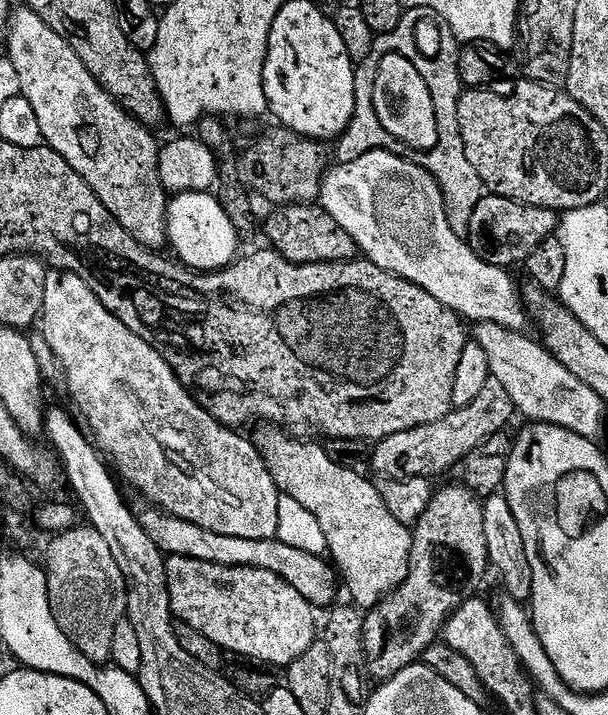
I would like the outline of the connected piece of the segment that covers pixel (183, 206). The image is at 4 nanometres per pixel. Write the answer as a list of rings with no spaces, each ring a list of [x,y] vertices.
[[[182,192],[171,197],[168,205],[168,244],[176,251],[174,256],[179,263],[200,274],[227,268],[238,256],[234,226],[224,213],[219,199],[212,192]]]

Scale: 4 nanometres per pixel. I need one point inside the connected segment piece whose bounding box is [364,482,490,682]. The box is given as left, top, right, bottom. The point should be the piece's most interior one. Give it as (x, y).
(449, 559)

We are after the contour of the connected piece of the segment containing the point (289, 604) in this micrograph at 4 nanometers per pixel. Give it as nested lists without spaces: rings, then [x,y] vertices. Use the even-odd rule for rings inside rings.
[[[168,556],[166,574],[175,619],[194,626],[198,634],[206,634],[225,653],[237,652],[237,657],[264,666],[287,666],[317,643],[317,609],[294,586],[282,582],[278,574],[270,574],[270,570],[218,566],[194,558]]]

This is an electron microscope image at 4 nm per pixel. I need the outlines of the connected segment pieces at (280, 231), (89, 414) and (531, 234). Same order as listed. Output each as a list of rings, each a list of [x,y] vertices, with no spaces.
[[[285,204],[277,207],[276,212],[266,224],[267,243],[277,252],[281,252],[287,260],[295,264],[329,264],[339,260],[357,259],[358,249],[354,238],[330,218],[330,214],[316,204]]]
[[[49,271],[46,278],[46,298],[44,299],[42,313],[43,324],[42,335],[44,341],[50,346],[50,350],[54,350],[57,360],[60,361],[62,381],[64,380],[65,386],[68,387],[68,396],[72,399],[73,405],[71,404],[71,407],[74,409],[75,415],[82,421],[87,435],[94,441],[97,449],[110,461],[115,475],[125,485],[128,483],[130,487],[137,488],[148,499],[145,501],[149,505],[160,508],[170,516],[177,516],[186,522],[194,522],[194,526],[202,526],[206,530],[214,530],[214,534],[230,534],[230,538],[276,539],[278,502],[281,494],[276,489],[274,478],[270,478],[270,470],[266,470],[264,460],[260,457],[260,451],[256,449],[255,444],[252,443],[247,435],[240,436],[244,434],[227,428],[225,424],[220,424],[200,405],[197,397],[185,388],[175,368],[172,367],[166,356],[164,360],[163,354],[156,349],[156,346],[153,346],[147,340],[138,338],[138,334],[126,330],[126,326],[122,326],[122,322],[118,322],[118,318],[114,318],[114,314],[110,314],[110,310],[106,310],[106,306],[102,306],[102,302],[98,302],[94,290],[90,290],[90,286],[86,286],[86,282],[82,282],[82,278],[78,278],[69,272]]]
[[[486,194],[478,202],[478,210],[472,219],[470,243],[482,262],[512,270],[515,264],[527,262],[530,254],[534,254],[542,242],[553,239],[559,227],[560,216],[554,210],[530,206],[505,196]]]

